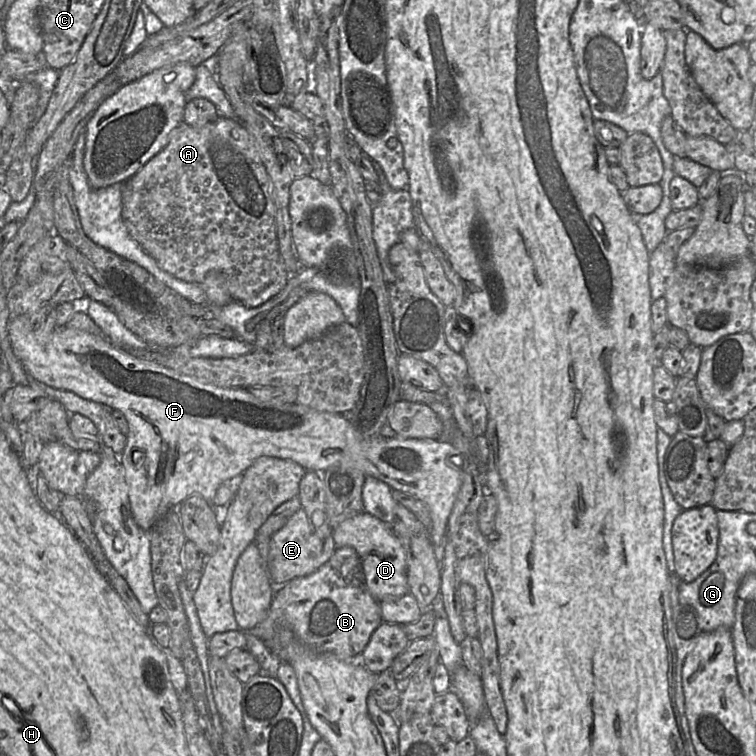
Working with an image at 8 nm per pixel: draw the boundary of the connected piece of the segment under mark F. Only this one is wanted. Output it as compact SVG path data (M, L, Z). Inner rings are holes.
M27 314L12 315L8 324L8 335L14 355L21 362L26 373L32 378L56 389L67 390L73 392L84 399L105 405L110 410L119 410L126 417L129 425L129 430L126 435L127 441L123 452L119 455L121 464L124 467L126 481L129 486L129 502L131 512L136 524L145 531L151 531L155 523L172 510L177 510L179 505L192 495L201 496L208 504L212 505L214 496L218 488L230 480L238 480L243 473L261 456L270 456L286 460L292 460L300 464L306 471L324 472L332 466L342 466L353 468L361 471L365 476L375 477L387 483L392 489L403 491L418 499L422 500L430 509L431 527L430 539L434 546L434 554L437 560L442 562L444 557L445 536L448 538L448 523L449 517L453 510L457 499L461 484L462 470L458 467L451 467L450 455L459 454L460 463L463 465L464 457L459 450L450 442L432 440L432 439L403 439L397 436L393 438L383 438L376 436L371 438L363 438L360 436L347 416L342 414L320 412L307 406L297 403L270 403L263 402L253 396L247 388L223 388L213 384L204 383L197 378L181 374L173 369L161 366L151 361L145 361L133 357L126 353L122 348L117 348L108 339L102 336L96 336L88 332L67 328L66 326L57 328L47 343L40 343L34 335L35 332L35 316Z

